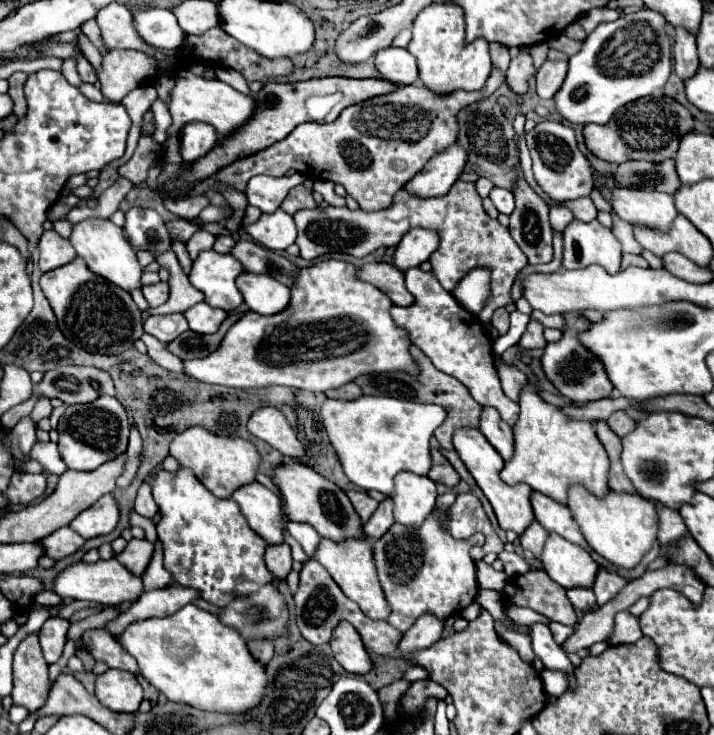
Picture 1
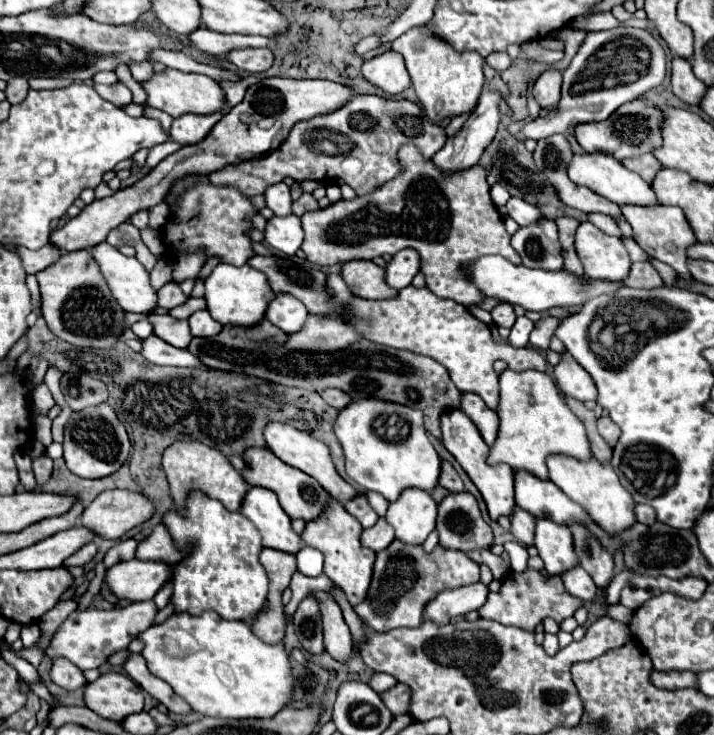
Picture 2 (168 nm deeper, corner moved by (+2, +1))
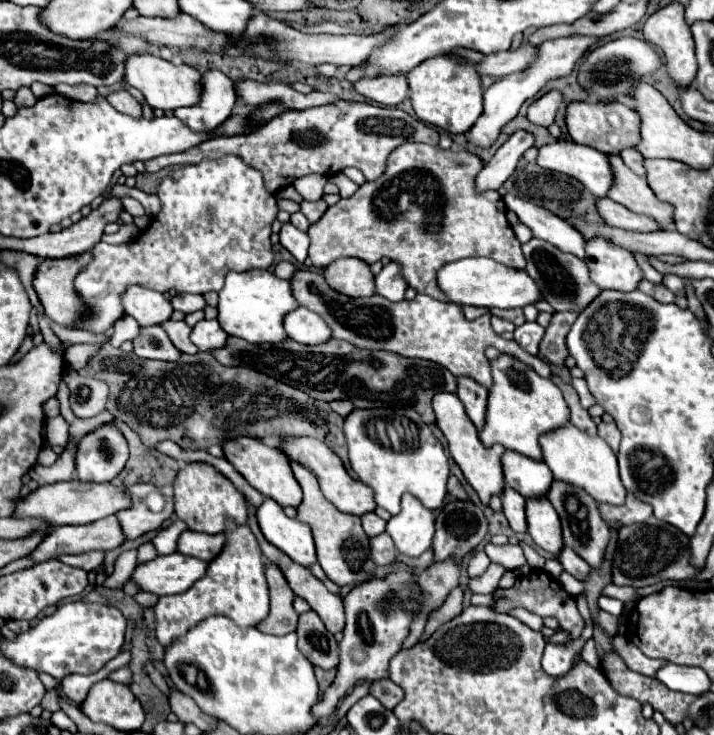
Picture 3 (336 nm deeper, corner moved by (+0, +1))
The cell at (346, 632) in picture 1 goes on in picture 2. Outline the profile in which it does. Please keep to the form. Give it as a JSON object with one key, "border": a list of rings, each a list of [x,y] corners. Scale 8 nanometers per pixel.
{"border":[[[313,592],[317,600],[321,602],[321,616],[323,616],[323,628],[325,628],[325,650],[337,660],[337,662],[349,662],[355,654],[353,640],[349,634],[349,626],[343,620],[341,608],[335,604],[333,598],[325,592]]]}

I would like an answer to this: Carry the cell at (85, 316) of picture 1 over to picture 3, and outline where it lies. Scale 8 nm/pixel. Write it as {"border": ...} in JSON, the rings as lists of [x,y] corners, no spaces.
{"border":[[[69,256],[59,260],[41,260],[33,288],[43,304],[45,314],[63,326],[73,326],[73,322],[81,316],[81,302],[73,294],[73,278],[77,270],[81,270],[81,258]]]}

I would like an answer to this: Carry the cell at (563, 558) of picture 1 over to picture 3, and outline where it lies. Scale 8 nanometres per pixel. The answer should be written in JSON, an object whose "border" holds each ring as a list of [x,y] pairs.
{"border":[[[541,496],[527,498],[525,512],[527,512],[527,532],[533,538],[533,542],[539,548],[557,556],[561,552],[563,538],[561,538],[559,516],[553,510],[551,502]]]}

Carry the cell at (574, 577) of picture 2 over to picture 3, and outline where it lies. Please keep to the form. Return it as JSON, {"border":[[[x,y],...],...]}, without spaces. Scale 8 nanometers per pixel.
{"border":[[[563,546],[563,550],[559,552],[559,562],[563,564],[565,572],[575,576],[577,580],[583,580],[591,570],[591,566],[575,550],[571,550],[569,546]]]}

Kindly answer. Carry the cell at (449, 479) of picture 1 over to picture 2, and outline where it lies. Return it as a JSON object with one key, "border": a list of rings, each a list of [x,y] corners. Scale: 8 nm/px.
{"border":[[[443,460],[443,464],[441,464],[439,484],[441,484],[443,488],[451,490],[451,492],[461,492],[461,490],[463,490],[463,482],[461,482],[459,474],[455,472],[455,468],[453,468],[453,466],[451,466],[447,460]]]}

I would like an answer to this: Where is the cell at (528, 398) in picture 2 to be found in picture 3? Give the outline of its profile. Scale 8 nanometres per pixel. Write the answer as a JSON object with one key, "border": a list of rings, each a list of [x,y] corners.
{"border":[[[509,354],[491,360],[491,370],[493,386],[489,388],[485,426],[479,430],[479,440],[485,446],[501,444],[509,450],[541,460],[539,436],[569,422],[569,408],[561,390],[549,378],[541,378],[533,368]]]}

